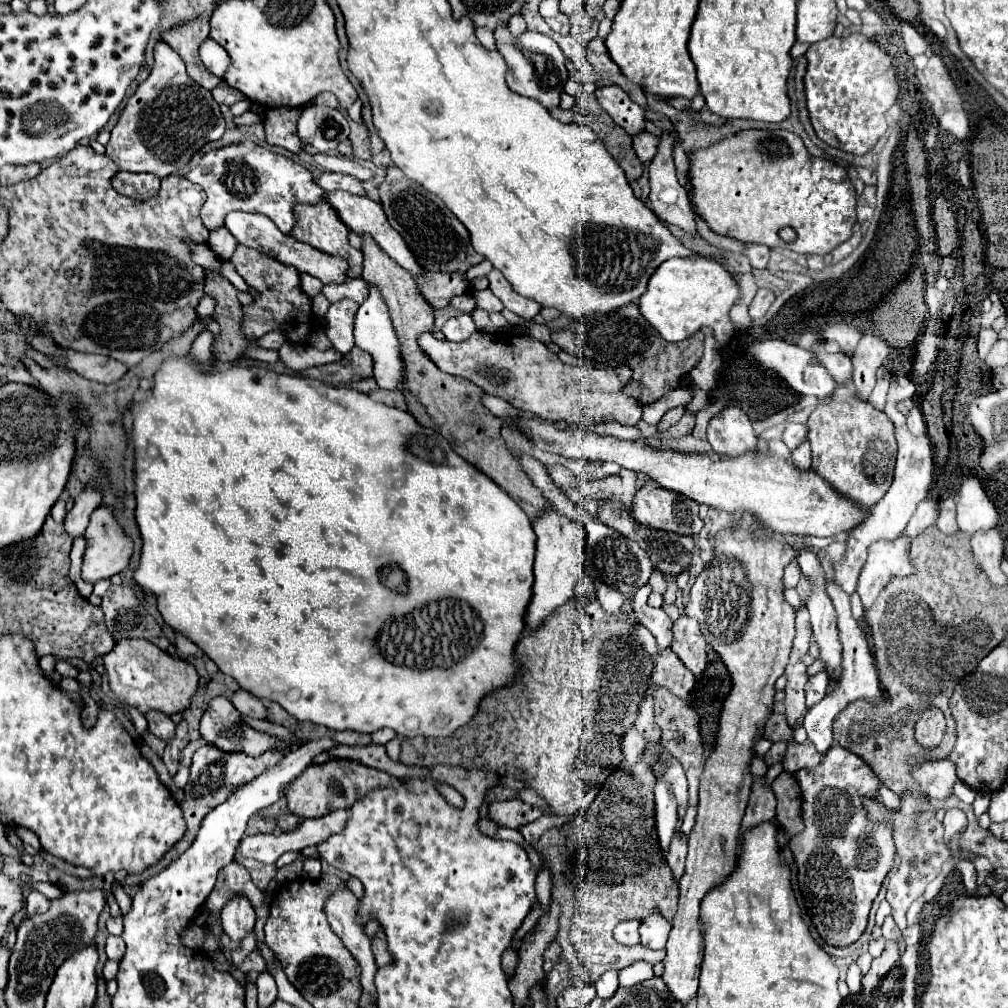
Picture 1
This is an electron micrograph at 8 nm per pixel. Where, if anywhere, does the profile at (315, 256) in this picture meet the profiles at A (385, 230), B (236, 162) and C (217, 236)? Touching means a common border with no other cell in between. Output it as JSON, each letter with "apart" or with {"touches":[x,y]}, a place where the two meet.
{"A":"apart","B":{"touches":[257,213]},"C":{"touches":[232,234]}}

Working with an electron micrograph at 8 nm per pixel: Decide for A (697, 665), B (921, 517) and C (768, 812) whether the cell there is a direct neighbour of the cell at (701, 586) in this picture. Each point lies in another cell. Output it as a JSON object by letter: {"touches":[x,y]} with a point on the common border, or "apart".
{"A":{"touches":[699,628]},"B":"apart","C":{"touches":[745,810]}}

